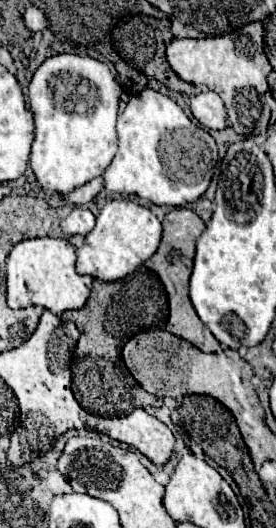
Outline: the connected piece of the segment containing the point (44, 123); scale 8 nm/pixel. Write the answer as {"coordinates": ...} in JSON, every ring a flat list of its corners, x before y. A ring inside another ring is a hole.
{"coordinates":[[53,55,43,61,29,83,29,107,35,115,31,169,45,193,67,195,99,177,117,151,117,109,121,87,109,67,93,57]]}

